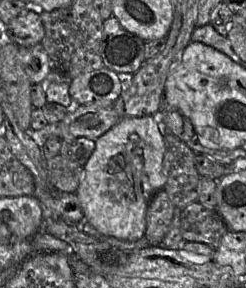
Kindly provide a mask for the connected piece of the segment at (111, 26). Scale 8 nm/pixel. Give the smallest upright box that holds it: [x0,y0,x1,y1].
[100,16,145,73]

